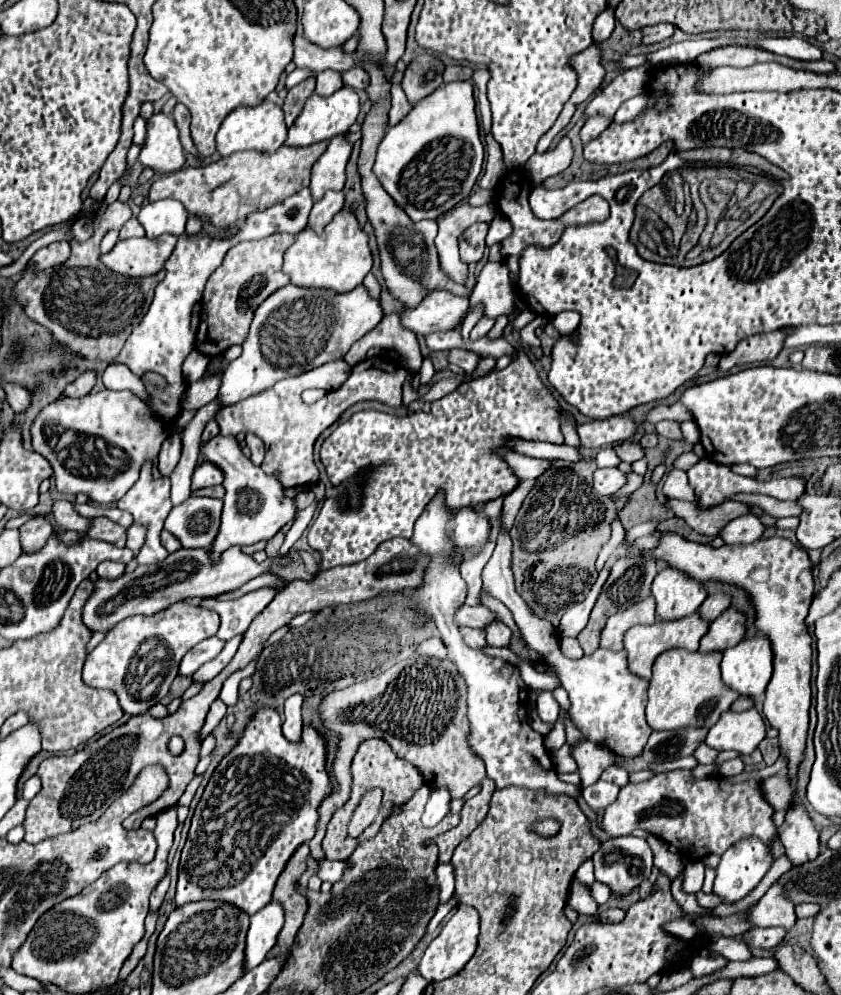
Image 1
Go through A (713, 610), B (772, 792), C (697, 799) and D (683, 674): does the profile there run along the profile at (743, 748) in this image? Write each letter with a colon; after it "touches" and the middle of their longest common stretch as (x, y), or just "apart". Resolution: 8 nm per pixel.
A: apart
B: apart
C: apart
D: touches (718, 719)

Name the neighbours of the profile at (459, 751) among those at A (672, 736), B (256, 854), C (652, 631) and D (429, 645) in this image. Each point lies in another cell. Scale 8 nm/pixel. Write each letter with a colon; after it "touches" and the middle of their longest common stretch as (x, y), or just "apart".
A: apart
B: touches (301, 843)
C: apart
D: touches (430, 656)

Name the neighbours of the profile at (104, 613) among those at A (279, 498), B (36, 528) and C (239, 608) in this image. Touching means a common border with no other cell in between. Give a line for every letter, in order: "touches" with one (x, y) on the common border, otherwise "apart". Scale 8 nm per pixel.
A: touches (221, 552)
B: apart
C: touches (209, 596)

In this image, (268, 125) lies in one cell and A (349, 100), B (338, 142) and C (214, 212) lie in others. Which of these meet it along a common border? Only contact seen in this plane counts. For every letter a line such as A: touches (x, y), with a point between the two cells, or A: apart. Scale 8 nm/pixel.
A: touches (286, 135)
B: apart
C: touches (253, 150)

